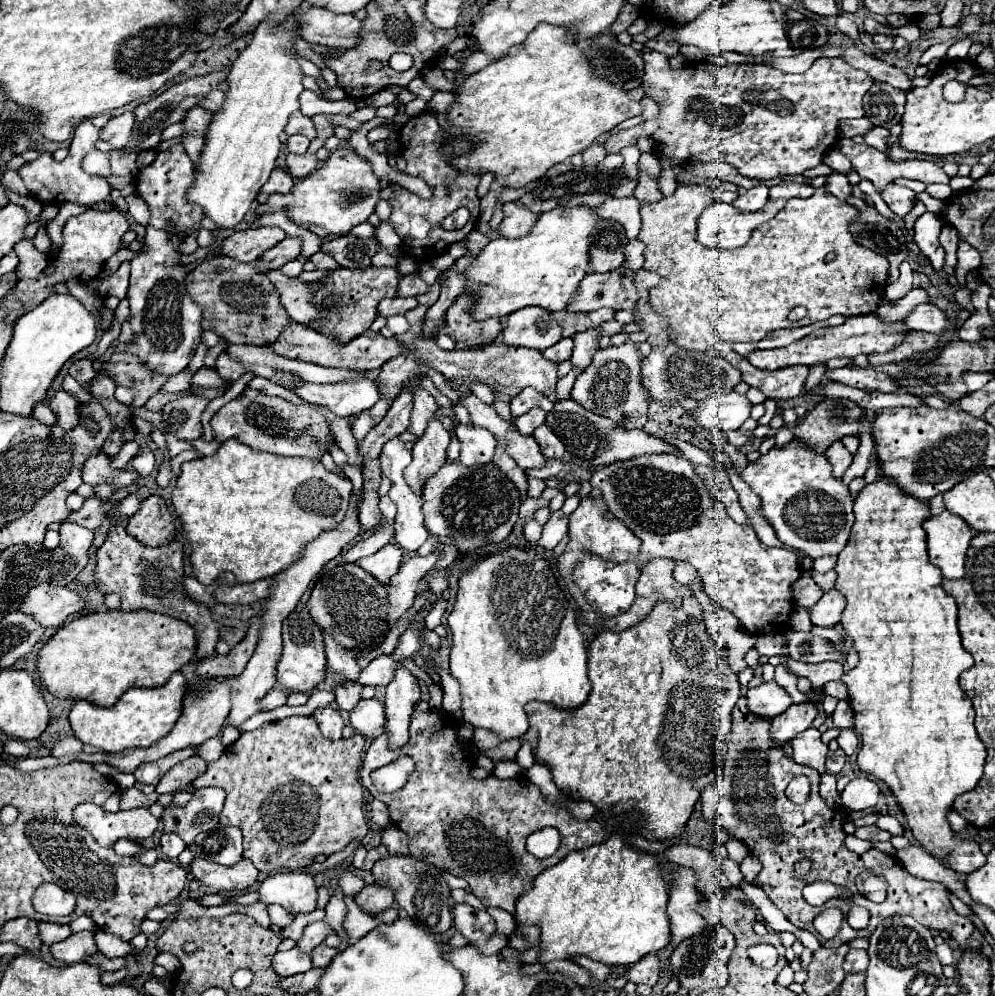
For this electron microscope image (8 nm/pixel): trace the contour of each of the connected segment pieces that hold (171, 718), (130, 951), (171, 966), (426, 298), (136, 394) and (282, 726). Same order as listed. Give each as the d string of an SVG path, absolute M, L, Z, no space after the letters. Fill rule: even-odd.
M177 671L163 687L155 689L129 689L113 707L97 707L87 701L75 701L69 713L71 727L75 727L75 737L81 743L99 747L107 753L131 749L131 747L149 747L161 737L165 737L183 709L183 695L187 689L187 679Z
M97 931L97 933L95 933L95 945L97 945L97 949L99 949L105 957L109 957L109 959L113 959L113 957L127 957L127 955L137 955L137 953L139 953L133 945L121 941L121 939L115 937L115 935L103 933L103 931Z
M159 953L157 957L155 957L155 965L161 965L161 967L165 967L169 973L177 973L177 969L179 969L179 959L173 955L173 953Z
M441 281L433 283L425 295L419 295L417 301L419 301L419 305L427 305L427 307L431 307L431 305L439 299L439 293L441 293Z
M113 353L99 371L109 375L115 381L115 385L123 385L133 391L131 407L145 405L145 401L151 395L155 395L159 387L167 381L165 375L149 371L145 365L137 361L135 355L129 353Z
M289 717L243 733L217 761L211 761L207 771L191 785L193 789L215 785L227 791L219 821L243 831L243 857L253 861L261 873L297 871L311 865L317 855L343 851L351 841L361 841L365 837L367 821L363 815L363 785L359 777L363 747L365 739L361 735L331 741L321 735L313 717Z

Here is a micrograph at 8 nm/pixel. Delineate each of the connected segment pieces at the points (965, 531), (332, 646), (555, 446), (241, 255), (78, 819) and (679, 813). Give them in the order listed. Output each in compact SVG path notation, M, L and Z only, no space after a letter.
M943 511L941 515L929 517L923 529L927 533L929 561L941 569L945 579L963 577L963 563L971 541L969 525L961 517Z
M323 633L325 637L325 653L327 653L327 663L333 671L337 671L339 675L343 675L347 681L355 681L355 677L359 677L361 667L357 665L357 661L353 657L349 657L341 645L337 645L331 635Z
M547 425L537 427L535 433L533 433L533 437L535 437L535 441L539 443L541 453L543 453L547 459L563 459L565 447L563 447L563 443L553 435L553 431L551 431Z
M257 227L257 229L243 229L235 231L231 237L227 237L217 251L211 251L209 255L227 255L241 263L257 261L267 249L275 247L285 239L285 231L279 227Z
M81 803L73 809L73 821L75 825L87 829L93 839L103 845L103 847L113 847L119 839L129 839L129 841L143 841L149 839L157 831L157 819L147 811L147 809L131 809L131 811L117 811L117 813L107 813L95 803Z
M657 603L653 611L635 627L621 631L621 633L611 633L603 631L595 637L595 641L589 647L589 679L593 683L593 689L589 693L589 699L585 705L573 711L563 711L563 709L553 709L549 703L541 701L531 701L525 705L527 717L529 717L529 729L525 733L525 739L531 743L533 753L539 761L549 765L549 771L553 775L555 785L559 791L569 795L575 801L591 801L598 810L607 815L619 815L629 811L639 810L639 815L643 819L643 837L649 841L663 841L671 837L679 837L687 825L687 819L693 813L693 807L699 799L699 793L711 785L717 777L723 775L723 759L715 753L715 745L725 739L731 727L731 709L739 699L739 681L737 675L725 665L723 661L725 651L721 647L715 647L711 641L705 623L697 623L695 619L687 617L681 609L673 609L669 603Z

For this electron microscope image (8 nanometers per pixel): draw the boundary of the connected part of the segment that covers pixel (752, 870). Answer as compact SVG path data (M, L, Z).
M751 853L741 863L741 873L749 883L753 883L753 877L759 873L759 869L761 869L761 863L755 857L751 857Z

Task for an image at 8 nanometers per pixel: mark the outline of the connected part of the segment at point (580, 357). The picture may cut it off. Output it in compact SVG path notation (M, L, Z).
M587 329L583 333L575 333L573 335L573 341L575 341L575 347L573 347L573 355L571 355L571 363L573 363L573 369L585 369L589 363L591 363L591 357L593 353L597 351L599 347L599 331L597 329Z

